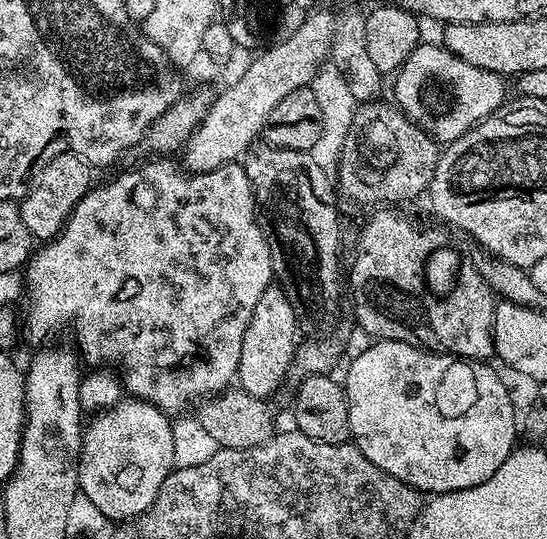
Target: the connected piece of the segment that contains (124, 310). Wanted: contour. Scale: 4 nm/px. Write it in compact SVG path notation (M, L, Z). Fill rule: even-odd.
M243 163L224 164L221 168L193 175L191 179L192 181L188 184L188 201L177 212L175 202L168 200L167 194L164 193L164 187L168 184L168 180L164 176L155 180L154 177L147 176L144 172L124 172L113 184L97 183L89 188L88 193L78 202L78 206L74 206L74 210L61 232L43 246L37 247L26 265L28 313L24 316L24 328L28 331L29 342L36 344L35 346L43 345L47 341L44 339L47 338L48 332L54 331L56 327L64 328L67 324L73 323L72 328L76 331L76 340L80 343L78 352L85 361L88 359L90 363L96 364L92 366L108 364L111 360L116 364L121 364L124 367L122 384L127 395L137 400L146 400L167 414L183 413L187 409L184 407L191 400L199 401L201 398L218 394L237 379L243 334L250 324L254 306L274 280L272 278L272 268L274 272L272 248L268 244L267 235L258 219L256 194L252 190L252 183L246 174ZM160 356L172 364L184 363L188 368L160 368Z

